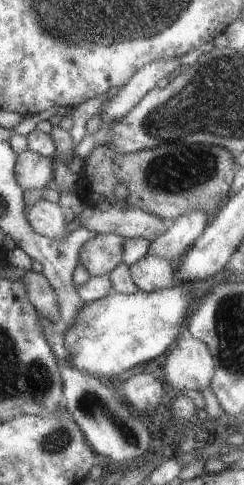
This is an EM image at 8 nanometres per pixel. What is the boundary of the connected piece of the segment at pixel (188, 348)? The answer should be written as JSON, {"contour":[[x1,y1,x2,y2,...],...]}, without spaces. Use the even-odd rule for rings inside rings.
{"contour":[[181,324,175,344,167,350,165,380,167,386,185,390,201,390,211,384,213,378,213,356,209,346,191,336,187,324]]}

